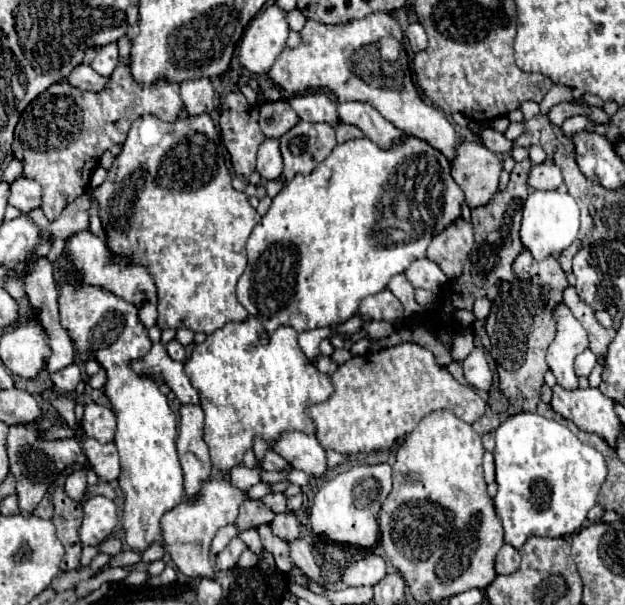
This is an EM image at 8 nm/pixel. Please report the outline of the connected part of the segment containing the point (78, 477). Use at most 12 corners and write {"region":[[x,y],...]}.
{"region":[[86,468],[74,470],[64,488],[72,500],[82,502]]}

